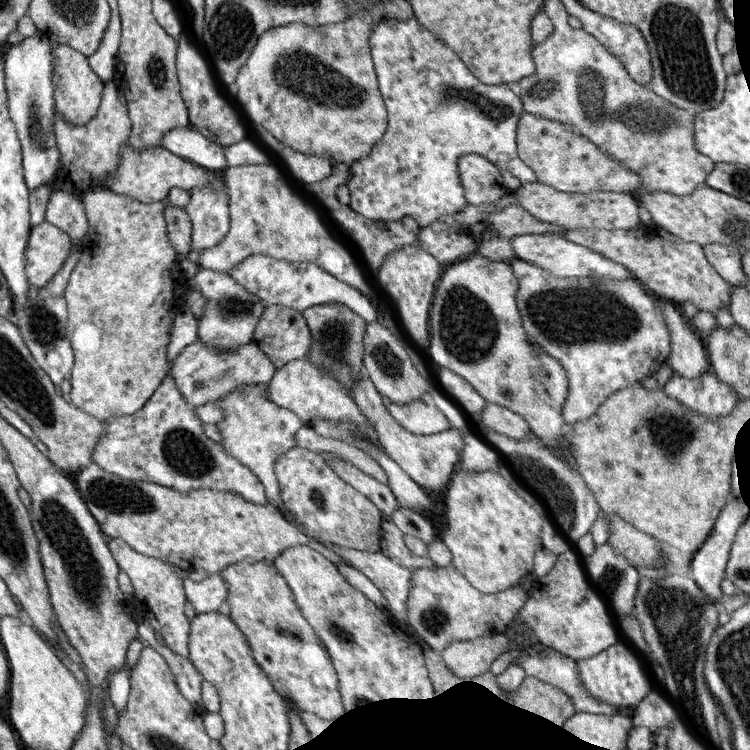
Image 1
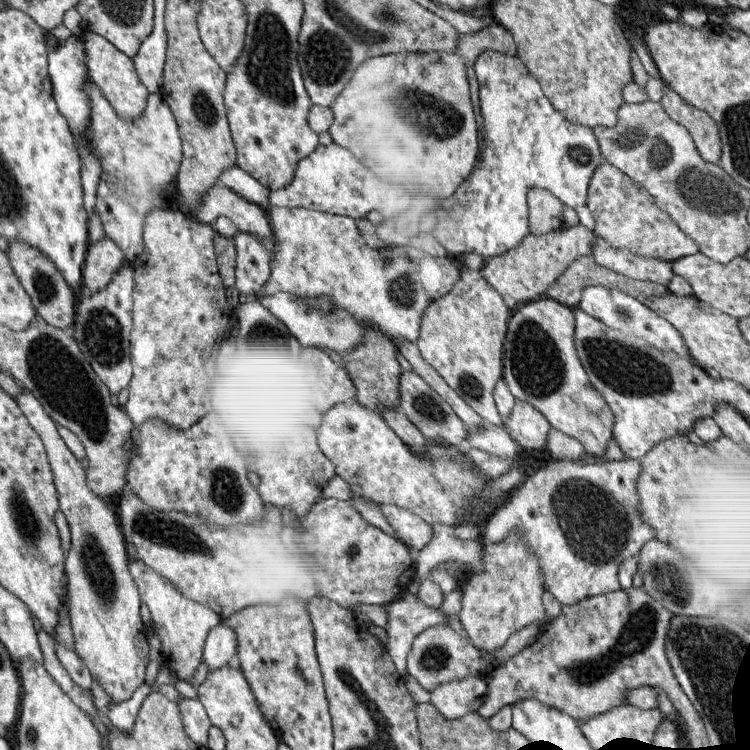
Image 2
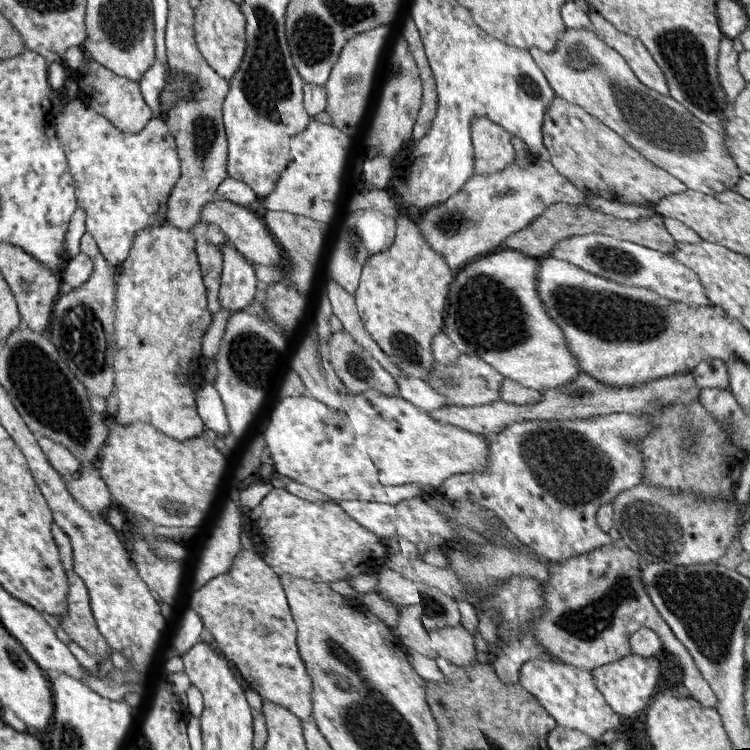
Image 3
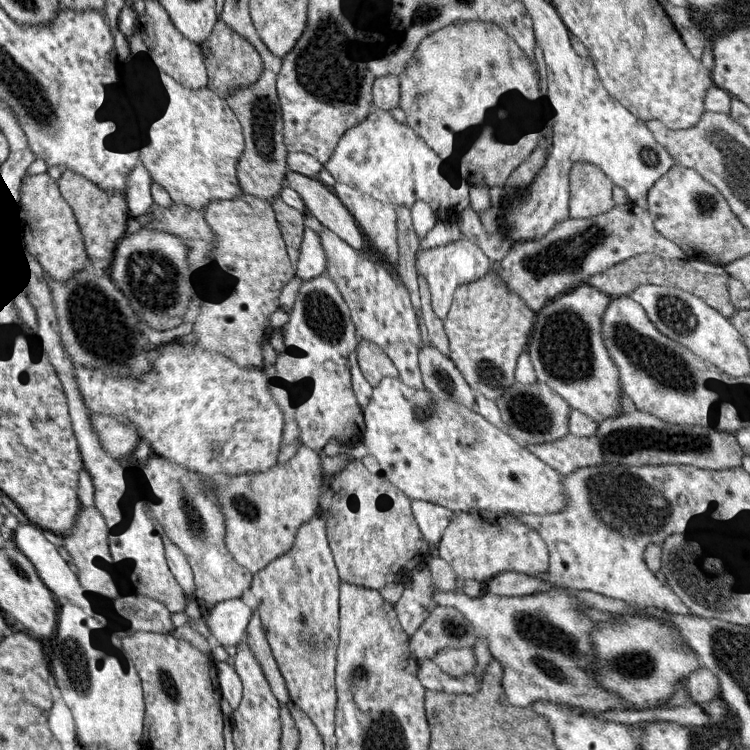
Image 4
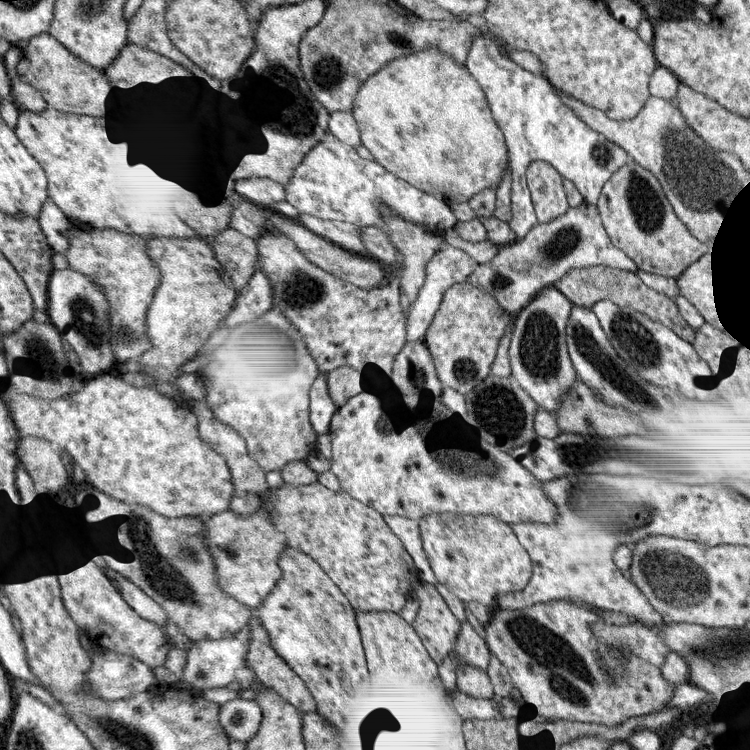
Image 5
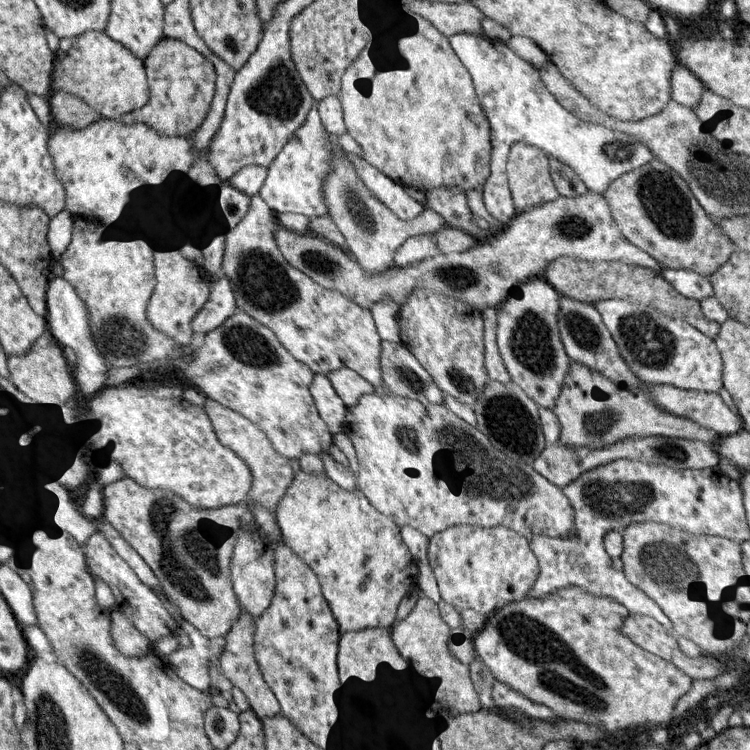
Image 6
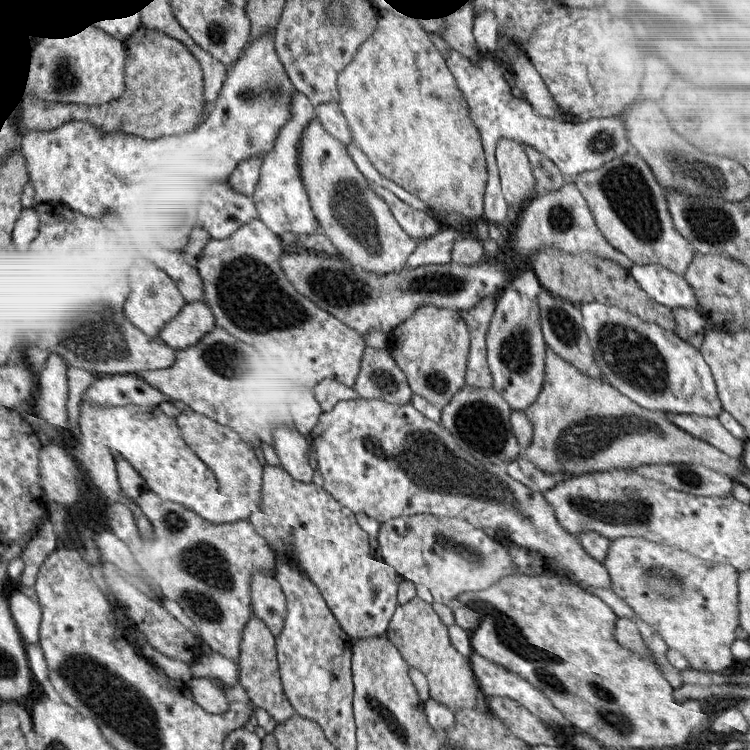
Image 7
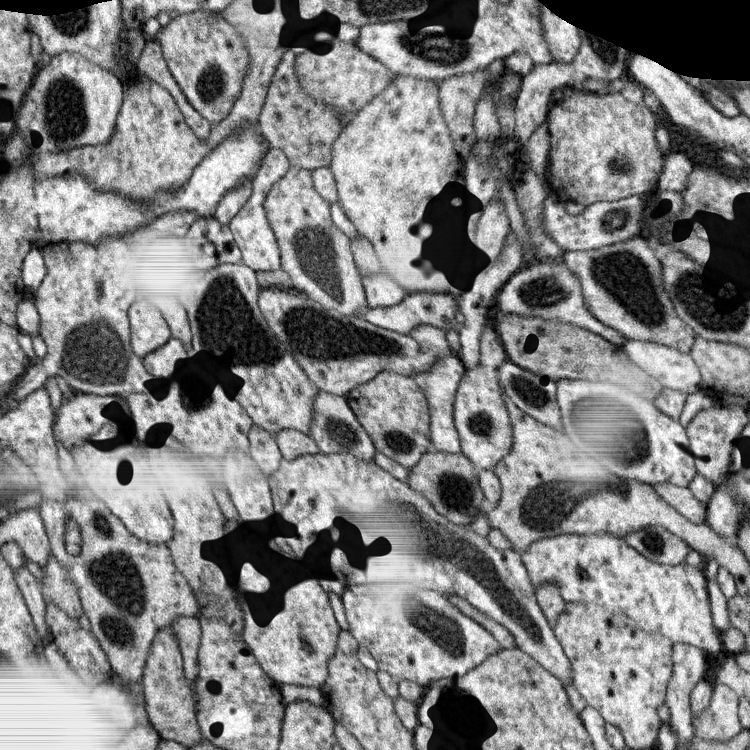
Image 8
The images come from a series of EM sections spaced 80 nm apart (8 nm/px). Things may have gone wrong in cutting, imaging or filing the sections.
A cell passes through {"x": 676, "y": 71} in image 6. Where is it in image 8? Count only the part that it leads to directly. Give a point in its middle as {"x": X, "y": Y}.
{"x": 676, "y": 167}

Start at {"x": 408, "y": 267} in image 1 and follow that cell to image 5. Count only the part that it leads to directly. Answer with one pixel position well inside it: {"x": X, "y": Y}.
{"x": 465, "y": 330}

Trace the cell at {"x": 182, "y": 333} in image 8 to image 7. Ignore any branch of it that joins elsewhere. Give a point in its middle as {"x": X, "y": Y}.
{"x": 99, "y": 174}

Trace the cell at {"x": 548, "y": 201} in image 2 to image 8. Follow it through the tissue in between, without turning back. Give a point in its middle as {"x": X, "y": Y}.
{"x": 490, "y": 232}

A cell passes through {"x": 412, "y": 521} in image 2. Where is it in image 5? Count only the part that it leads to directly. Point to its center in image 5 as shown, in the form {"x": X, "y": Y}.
{"x": 408, "y": 533}

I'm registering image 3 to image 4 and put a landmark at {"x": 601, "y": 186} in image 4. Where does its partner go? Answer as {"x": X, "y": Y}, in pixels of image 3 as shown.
{"x": 495, "y": 130}

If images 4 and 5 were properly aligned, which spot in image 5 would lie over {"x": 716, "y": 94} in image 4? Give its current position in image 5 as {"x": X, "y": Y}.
{"x": 656, "y": 75}

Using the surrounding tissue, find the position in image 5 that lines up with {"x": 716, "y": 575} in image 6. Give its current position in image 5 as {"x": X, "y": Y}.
{"x": 724, "y": 587}

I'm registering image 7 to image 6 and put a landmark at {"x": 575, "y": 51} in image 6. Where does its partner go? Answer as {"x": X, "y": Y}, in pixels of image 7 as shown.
{"x": 547, "y": 50}

